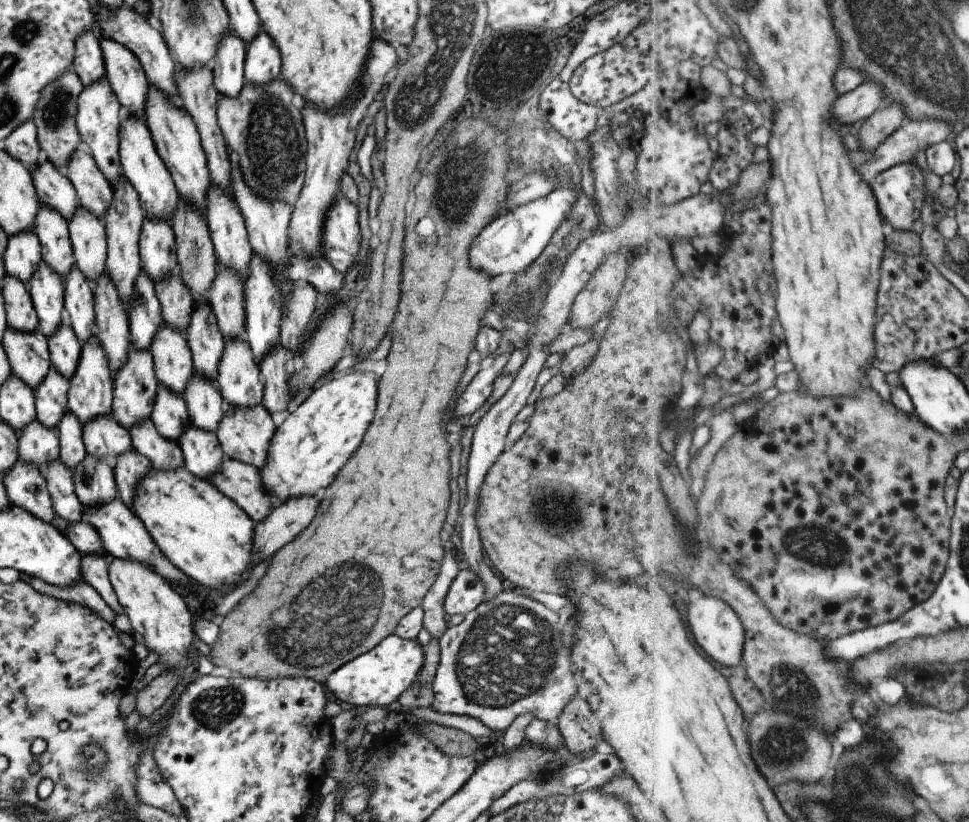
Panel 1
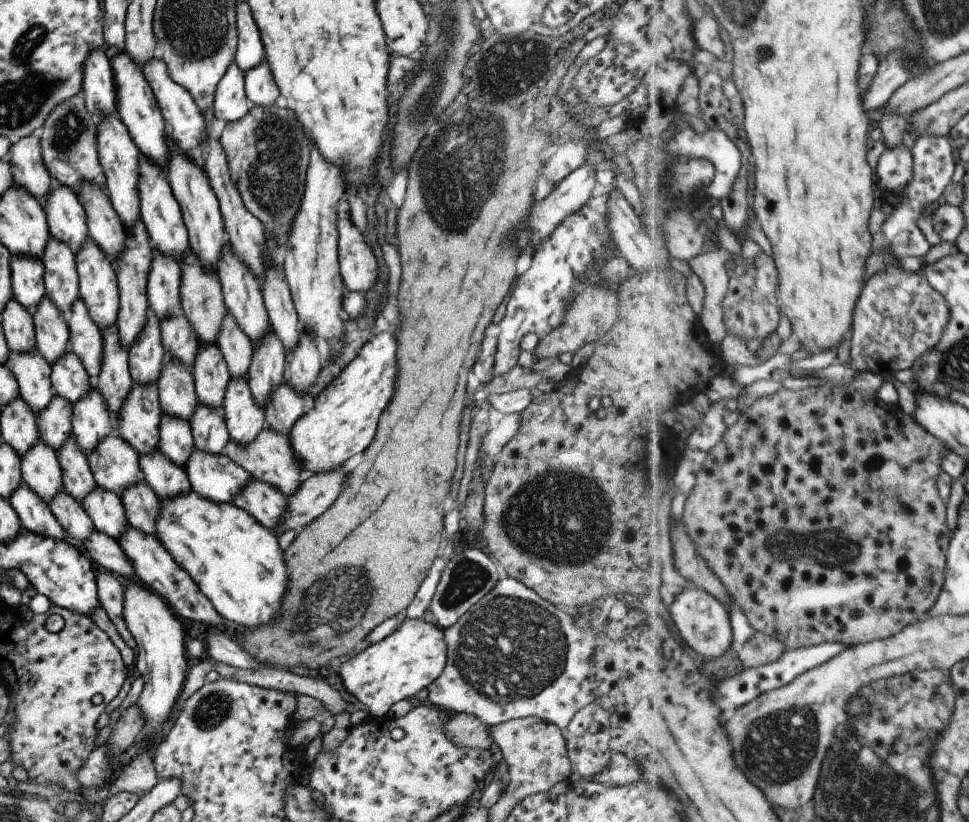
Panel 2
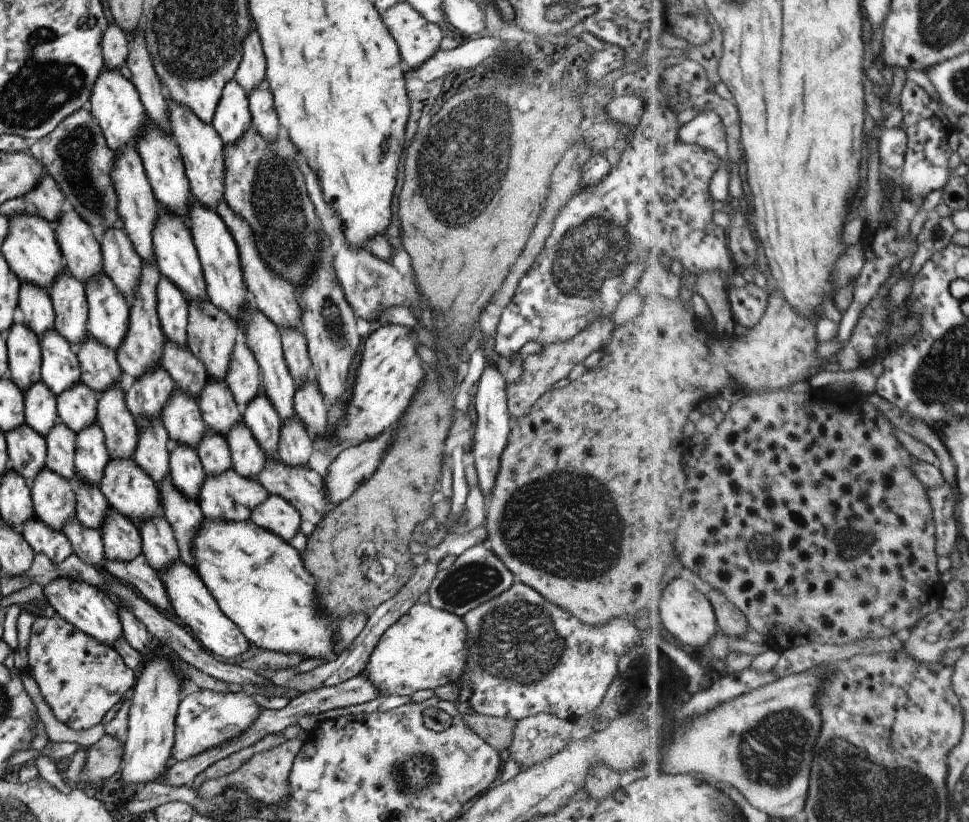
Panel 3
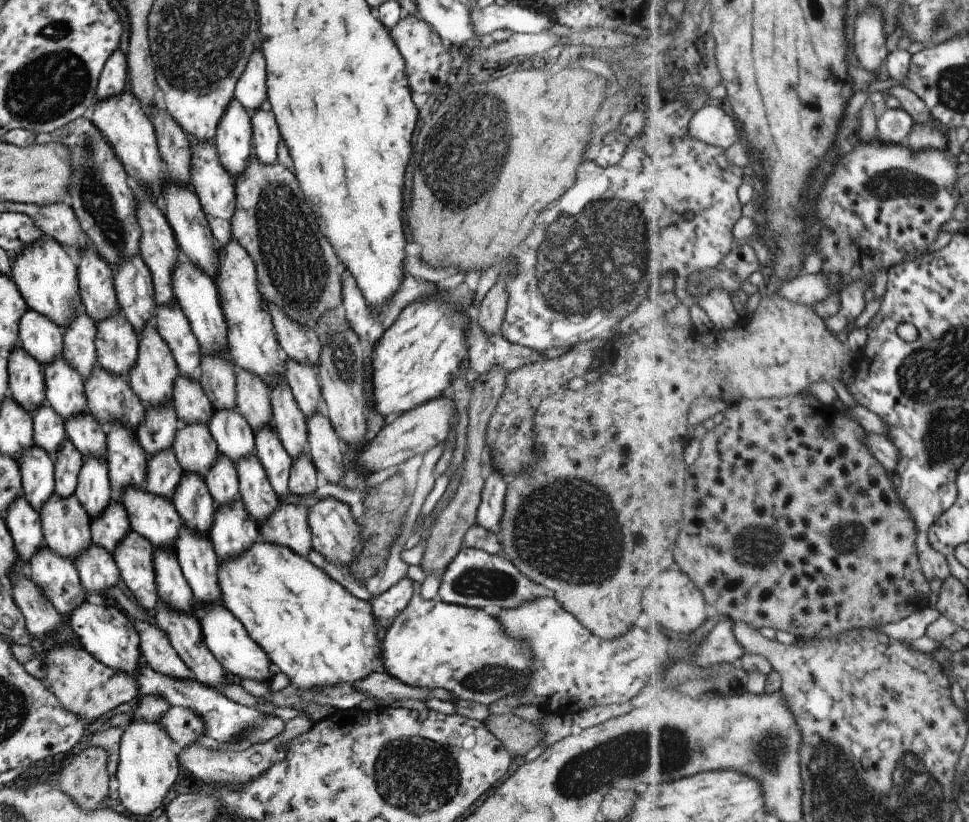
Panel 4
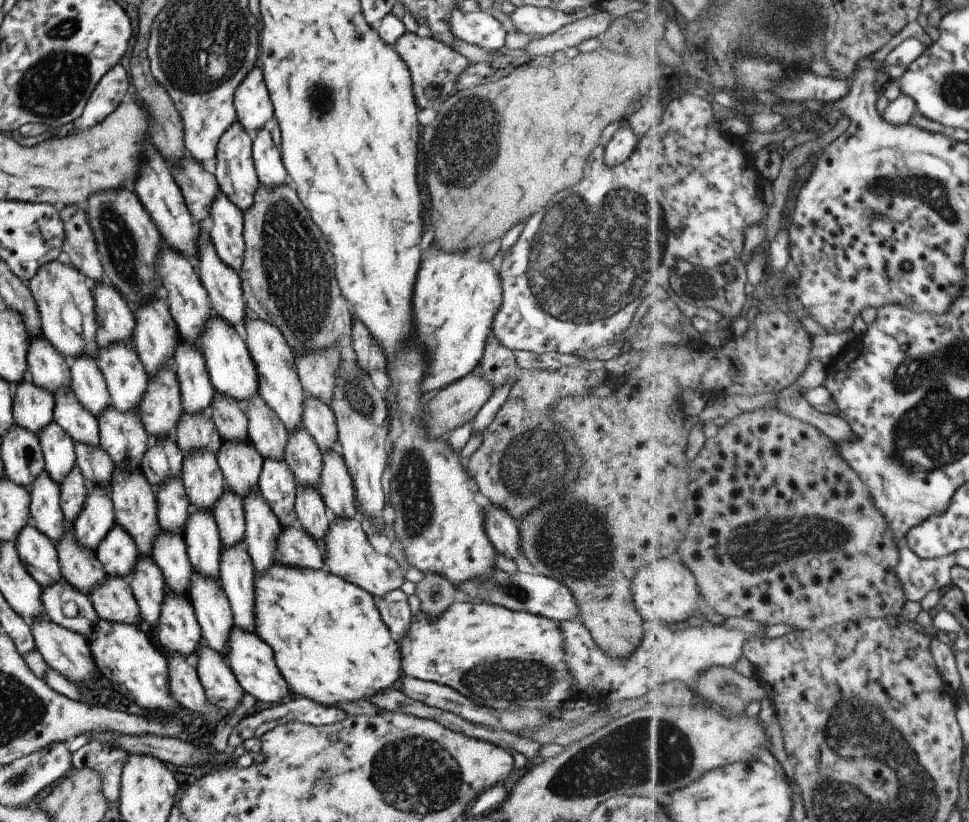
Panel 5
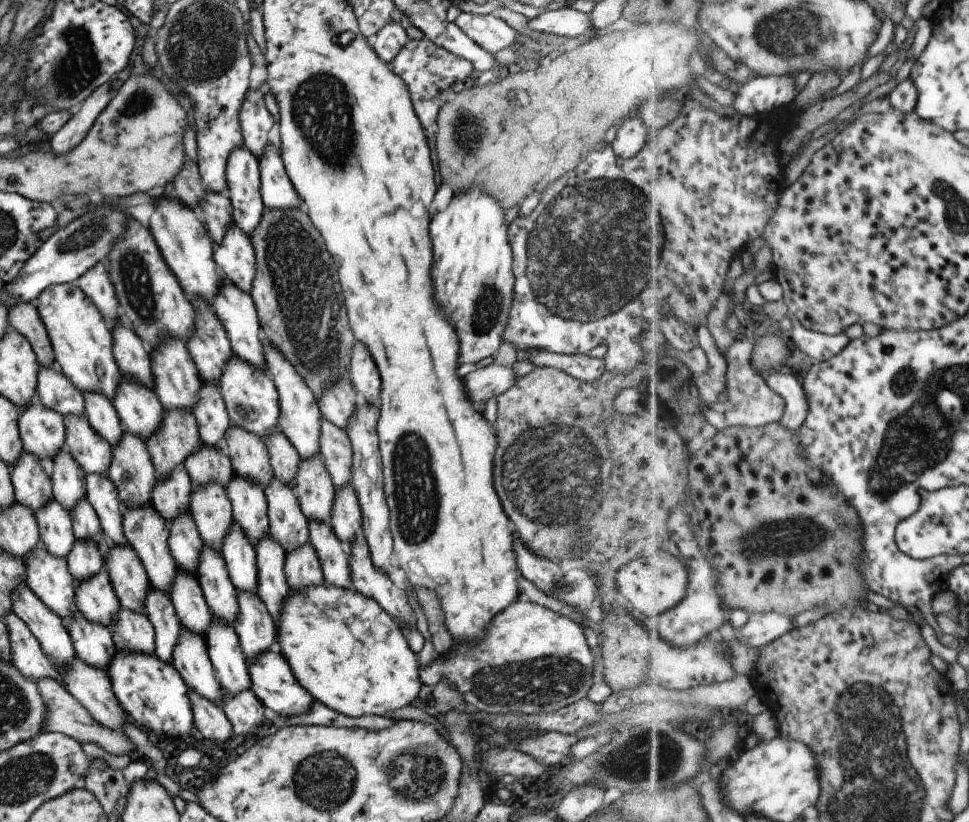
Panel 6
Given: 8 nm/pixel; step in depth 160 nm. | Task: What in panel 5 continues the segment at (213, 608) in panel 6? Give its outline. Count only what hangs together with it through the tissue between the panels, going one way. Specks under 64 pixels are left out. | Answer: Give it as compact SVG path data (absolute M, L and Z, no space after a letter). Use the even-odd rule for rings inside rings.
M190 506L183 530L187 558L193 570L218 580L220 536L209 509Z

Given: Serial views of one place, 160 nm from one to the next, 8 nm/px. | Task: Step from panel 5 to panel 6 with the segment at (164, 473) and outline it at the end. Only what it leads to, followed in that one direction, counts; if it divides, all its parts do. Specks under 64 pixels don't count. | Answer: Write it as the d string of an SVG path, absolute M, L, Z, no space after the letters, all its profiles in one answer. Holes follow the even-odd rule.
M182 462L177 464L176 467L173 467L169 474L166 474L164 481L160 481L156 476L150 492L150 504L162 516L167 528L173 517L176 517L183 511L188 511L188 498L191 489L190 478Z

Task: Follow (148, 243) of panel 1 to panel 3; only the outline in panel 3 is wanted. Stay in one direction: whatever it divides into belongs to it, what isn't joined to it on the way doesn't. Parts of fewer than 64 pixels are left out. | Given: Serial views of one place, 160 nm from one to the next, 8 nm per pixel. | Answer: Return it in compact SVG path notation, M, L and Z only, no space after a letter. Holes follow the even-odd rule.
M160 274L156 284L156 315L167 339L186 344L187 298L182 290Z

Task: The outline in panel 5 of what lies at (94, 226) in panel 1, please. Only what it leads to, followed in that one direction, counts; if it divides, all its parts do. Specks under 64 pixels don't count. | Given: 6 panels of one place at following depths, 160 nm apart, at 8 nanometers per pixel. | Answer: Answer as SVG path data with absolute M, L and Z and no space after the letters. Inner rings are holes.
M131 342L98 347L96 361L108 390L109 404L122 413L137 410L148 378Z

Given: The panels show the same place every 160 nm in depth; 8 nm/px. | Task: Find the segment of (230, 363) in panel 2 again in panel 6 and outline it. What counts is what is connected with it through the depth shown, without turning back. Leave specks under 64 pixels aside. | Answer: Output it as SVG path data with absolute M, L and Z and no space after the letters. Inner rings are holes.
M273 429L262 438L268 454L269 464L273 476L280 483L294 486L294 474L298 465L299 456L293 445L280 429Z

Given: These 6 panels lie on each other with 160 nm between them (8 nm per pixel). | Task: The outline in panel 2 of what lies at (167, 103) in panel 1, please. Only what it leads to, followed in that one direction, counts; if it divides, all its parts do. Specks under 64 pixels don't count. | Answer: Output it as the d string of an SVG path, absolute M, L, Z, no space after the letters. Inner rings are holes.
M167 134L167 138L169 138L169 144L164 170L186 226L188 246L193 249L204 269L215 273L217 257L223 243L226 242L217 197L212 191L200 163L186 157L186 154L179 150L178 146L171 140L169 134Z

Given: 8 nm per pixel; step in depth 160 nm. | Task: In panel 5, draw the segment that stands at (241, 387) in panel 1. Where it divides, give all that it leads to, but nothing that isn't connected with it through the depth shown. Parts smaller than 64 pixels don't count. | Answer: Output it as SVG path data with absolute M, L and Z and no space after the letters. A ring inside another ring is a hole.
M253 487L243 498L244 537L242 544L252 562L254 576L275 563L274 548L280 524L260 490Z

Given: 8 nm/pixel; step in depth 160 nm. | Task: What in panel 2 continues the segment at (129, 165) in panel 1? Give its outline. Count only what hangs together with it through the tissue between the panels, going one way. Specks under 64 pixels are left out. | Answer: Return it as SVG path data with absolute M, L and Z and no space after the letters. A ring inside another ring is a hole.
M141 153L137 159L138 179L136 191L138 194L138 209L140 221L145 225L148 238L151 238L155 247L153 250L172 256L178 264L182 261L188 246L188 234L184 225L179 205L171 192L164 168L145 158Z

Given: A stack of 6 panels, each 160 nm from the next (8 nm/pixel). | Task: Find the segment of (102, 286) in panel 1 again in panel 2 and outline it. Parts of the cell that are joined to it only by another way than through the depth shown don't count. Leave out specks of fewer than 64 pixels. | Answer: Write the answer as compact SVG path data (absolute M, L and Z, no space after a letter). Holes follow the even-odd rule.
M115 323L104 326L100 330L100 337L102 340L102 356L100 369L93 381L93 386L103 396L114 422L123 399L132 387L128 352L120 343Z

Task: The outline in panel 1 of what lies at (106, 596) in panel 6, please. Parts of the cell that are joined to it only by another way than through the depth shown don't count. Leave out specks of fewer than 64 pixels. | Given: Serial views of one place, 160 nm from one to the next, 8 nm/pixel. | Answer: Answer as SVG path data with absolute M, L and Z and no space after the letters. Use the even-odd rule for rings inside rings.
M36 418L16 433L18 459L33 463L43 471L45 464L58 456L58 435L52 428L45 428Z

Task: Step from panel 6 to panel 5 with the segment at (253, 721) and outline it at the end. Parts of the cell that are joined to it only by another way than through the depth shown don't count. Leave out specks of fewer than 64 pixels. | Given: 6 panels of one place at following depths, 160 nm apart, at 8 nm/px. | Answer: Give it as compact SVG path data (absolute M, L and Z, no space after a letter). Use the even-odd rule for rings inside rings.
M202 640L194 655L194 667L205 698L228 717L238 706L244 690L226 665L225 658L203 644Z

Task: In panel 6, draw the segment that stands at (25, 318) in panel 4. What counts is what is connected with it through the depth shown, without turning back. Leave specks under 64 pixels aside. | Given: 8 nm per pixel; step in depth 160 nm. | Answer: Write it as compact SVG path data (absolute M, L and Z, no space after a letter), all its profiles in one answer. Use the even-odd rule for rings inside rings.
M39 366L36 372L35 399L61 416L83 415L82 392L55 367Z

